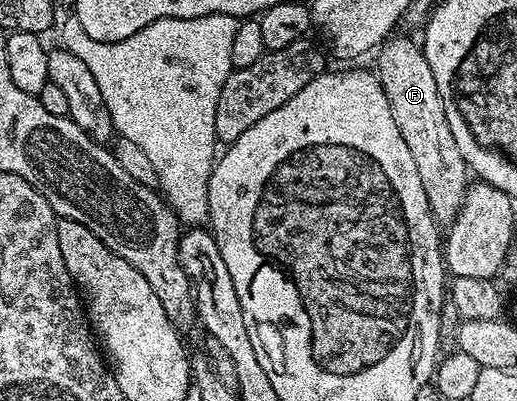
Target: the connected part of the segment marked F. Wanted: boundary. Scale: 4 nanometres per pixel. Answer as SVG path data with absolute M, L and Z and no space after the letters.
M399 35L389 38L375 56L376 63L380 66L378 78L386 93L386 101L390 101L394 125L398 125L402 141L406 141L410 157L414 157L414 166L418 168L422 189L426 189L432 216L437 224L450 225L464 204L464 195L470 186L470 172L462 153L458 153L454 133L450 133L450 121L446 121L446 109L442 105L430 61L426 61L424 56L423 46L417 40L415 43L414 40Z

